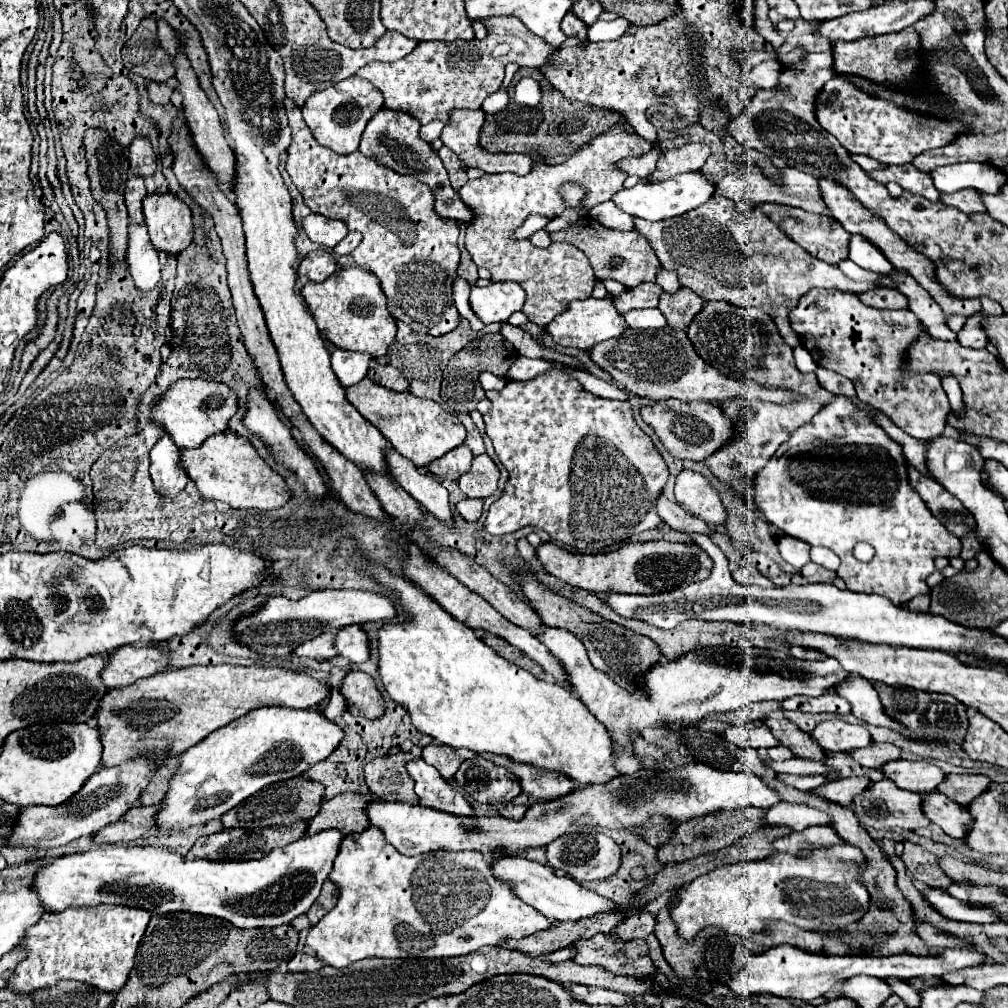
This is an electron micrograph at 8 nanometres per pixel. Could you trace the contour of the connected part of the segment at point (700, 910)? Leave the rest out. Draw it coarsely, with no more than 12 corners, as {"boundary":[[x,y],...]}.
{"boundary":[[848,842],[724,864],[674,894],[692,942],[768,920],[844,928],[870,904]]}

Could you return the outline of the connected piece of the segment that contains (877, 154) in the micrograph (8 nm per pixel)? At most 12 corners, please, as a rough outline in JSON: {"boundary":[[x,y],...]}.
{"boundary":[[836,76],[820,126],[850,154],[908,164],[966,130]]}

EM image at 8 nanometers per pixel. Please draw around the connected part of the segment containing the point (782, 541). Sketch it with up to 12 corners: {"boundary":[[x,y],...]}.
{"boundary":[[774,536],[780,556],[800,570],[810,560],[810,544]]}

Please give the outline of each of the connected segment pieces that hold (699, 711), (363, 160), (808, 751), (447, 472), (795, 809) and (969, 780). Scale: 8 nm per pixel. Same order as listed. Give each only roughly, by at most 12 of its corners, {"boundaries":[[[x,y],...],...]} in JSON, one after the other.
{"boundaries":[[[536,634],[608,728],[614,758],[644,728],[796,694],[848,672],[778,648],[712,646],[656,662],[634,690],[578,636]],[[288,98],[286,170],[316,214],[362,232],[412,332],[460,324],[458,222],[426,184],[320,146]],[[772,712],[764,724],[794,756],[826,762],[810,734]],[[462,444],[432,462],[438,480],[458,480],[470,470],[472,450]],[[778,802],[766,810],[766,826],[808,826],[830,824],[830,818],[804,804]],[[946,774],[936,788],[960,806],[988,790],[978,774]]]}

